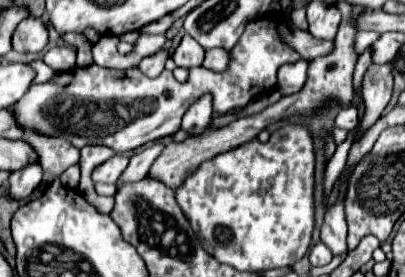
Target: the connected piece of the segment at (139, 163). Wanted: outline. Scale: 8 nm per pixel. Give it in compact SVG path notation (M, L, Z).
M154 142L154 144L146 146L144 150L136 152L136 154L130 158L130 164L128 164L128 168L124 170L124 174L122 174L122 178L118 180L118 184L122 184L122 180L140 180L142 176L146 176L148 170L150 170L150 166L154 164L154 160L162 154L162 150L164 150L164 144L162 144L162 142Z

